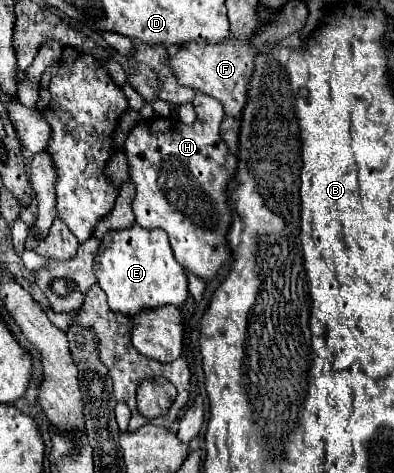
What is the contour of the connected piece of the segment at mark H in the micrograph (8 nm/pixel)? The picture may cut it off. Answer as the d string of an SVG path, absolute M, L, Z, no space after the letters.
M196 94L192 102L197 120L191 126L185 126L173 118L153 116L141 120L125 140L125 154L129 164L129 178L135 188L133 212L137 224L143 228L163 228L169 234L169 242L177 262L197 274L203 280L211 280L221 264L229 260L229 248L225 236L231 222L231 208L227 204L227 184L231 182L237 166L237 158L229 152L225 142L219 136L219 124L223 120L223 106L215 98L206 94Z

